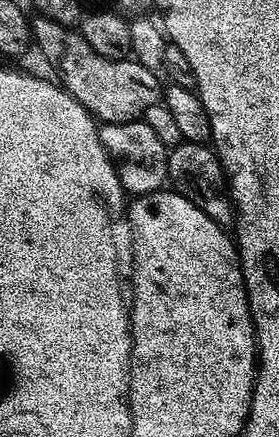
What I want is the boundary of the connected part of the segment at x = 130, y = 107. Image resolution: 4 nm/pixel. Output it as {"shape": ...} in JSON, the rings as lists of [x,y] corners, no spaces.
{"shape":[[[35,16],[31,22],[31,38],[35,46],[39,47],[41,53],[50,61],[54,61],[60,71],[59,80],[74,99],[84,105],[94,118],[102,123],[122,124],[132,123],[143,118],[146,109],[159,106],[164,95],[163,84],[158,84],[159,76],[153,71],[144,69],[144,65],[135,63],[130,59],[110,59],[104,58],[90,47],[90,43],[84,39],[79,30],[67,28],[59,22],[42,16]]]}

